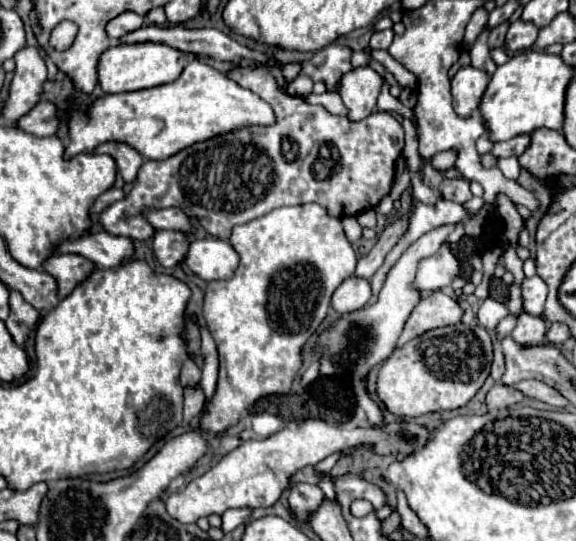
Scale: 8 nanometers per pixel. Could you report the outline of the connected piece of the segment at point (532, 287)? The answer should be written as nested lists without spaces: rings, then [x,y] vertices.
[[[538,275],[526,277],[522,281],[522,297],[524,297],[524,309],[526,309],[526,313],[542,317],[546,295],[548,295],[546,283]]]

